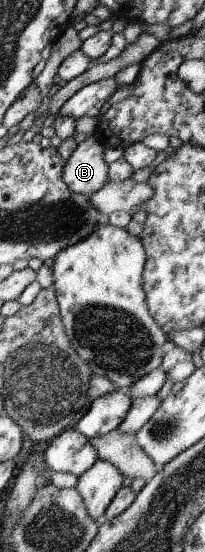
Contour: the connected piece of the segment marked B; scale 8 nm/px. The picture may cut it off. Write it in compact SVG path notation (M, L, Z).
M91 136L76 145L69 158L65 159L62 170L62 179L69 192L89 197L108 181L108 165L103 161L103 151L104 148Z

